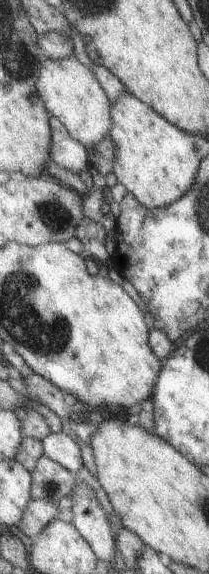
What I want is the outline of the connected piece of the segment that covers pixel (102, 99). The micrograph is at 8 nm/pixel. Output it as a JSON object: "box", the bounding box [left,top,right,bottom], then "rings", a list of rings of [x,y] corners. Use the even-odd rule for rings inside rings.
{"box":[36,56,111,150],"rings":[[[75,56],[63,59],[42,59],[40,74],[36,81],[39,94],[47,113],[67,129],[71,139],[83,143],[87,150],[95,147],[101,139],[109,136],[111,129],[111,102],[93,71]]]}

